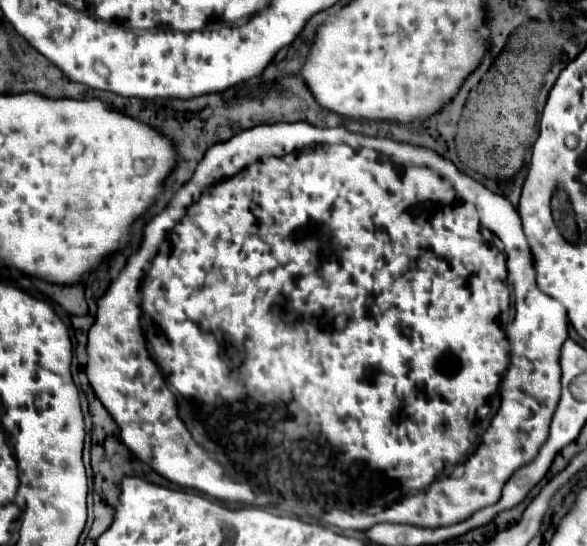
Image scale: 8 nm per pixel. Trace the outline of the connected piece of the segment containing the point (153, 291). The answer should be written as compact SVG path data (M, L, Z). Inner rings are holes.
M287 122L287 124L261 124L261 126L257 126L257 128L249 128L249 130L245 130L245 132L239 132L239 134L235 134L235 136L233 136L233 138L231 138L231 140L227 140L227 142L221 142L221 144L215 144L215 146L213 146L213 148L209 148L209 152L207 152L207 154L205 154L205 160L203 160L203 162L201 162L201 164L199 164L199 166L197 166L197 172L195 172L195 174L193 174L193 180L189 180L189 184L185 184L185 186L183 186L183 188L181 188L181 190L179 190L179 192L177 192L177 194L175 194L175 196L173 196L173 200L171 200L171 204L169 204L169 206L167 206L167 208L165 208L165 210L163 210L163 212L161 212L161 214L157 214L157 216L155 216L155 218L153 218L153 220L151 220L151 222L149 222L149 224L147 224L147 226L145 226L145 240L143 240L143 244L141 244L141 248L139 248L139 252L135 252L135 254L133 254L133 256L131 256L131 258L129 258L129 262L127 262L127 264L125 264L125 268L123 268L123 272L121 272L121 274L119 274L119 278L117 278L117 280L113 280L113 282L111 282L111 286L109 286L109 290L107 290L107 294L105 294L105 296L103 296L103 298L101 298L101 300L99 300L99 308L97 308L97 318L95 318L95 324L93 324L93 328L91 328L91 330L89 330L89 344L87 344L87 354L89 354L89 362L87 362L87 378L89 378L89 382L91 382L91 386L93 386L93 390L95 390L95 394L97 394L97 396L99 396L99 400L101 400L101 402L103 402L103 406L105 406L105 408L107 408L107 410L109 410L109 414L111 414L111 416L113 416L113 420L115 420L115 422L117 422L117 426L119 426L119 430L121 430L121 440L123 440L123 444L125 444L125 446L127 446L127 448L129 448L129 450L131 450L131 452L133 452L133 454L135 454L135 456L137 456L137 458L139 458L139 460L143 460L143 462L145 462L145 464L149 464L149 466L151 466L151 468L153 468L153 470L155 470L155 472L159 472L159 474L161 474L161 476L165 476L165 478L167 478L167 480L171 480L171 482L175 482L175 484L179 484L179 486L183 486L183 488L193 488L193 490L199 490L199 492L205 492L205 494L209 494L209 496L213 496L213 498L217 498L217 500L223 500L223 502L245 502L245 504L251 504L251 502L253 502L253 500L255 500L255 494L253 494L253 490L255 490L255 492L269 492L269 494L271 494L271 496L273 496L273 498L275 498L275 502L273 502L273 498L271 498L271 496L269 496L269 500L271 500L271 504L273 504L273 508L275 508L275 506L277 506L277 508L275 508L275 510L277 510L277 512L283 512L283 514L291 514L291 512L293 512L293 514L295 514L295 516L297 516L297 514L309 514L309 516L315 516L315 518L319 518L319 516L321 516L321 512L323 512L323 506L321 506L321 500L323 500L323 502L331 502L331 504L333 504L333 502L355 502L355 504L359 504L359 506L357 506L357 508L353 508L353 510L337 510L337 508L331 508L331 510L327 510L327 512L323 512L323 516L321 516L321 522L325 522L325 524L331 524L331 526L337 526L337 528L341 528L341 530L369 530L369 522L377 522L377 524L379 524L379 522L393 522L393 524L417 524L417 526L425 526L425 528L439 528L439 526L449 526L449 524L457 524L457 522L461 522L461 520L467 520L467 518L469 518L469 516L471 516L471 514L473 514L473 512L477 512L477 510L481 510L481 508L485 508L485 506L491 506L491 504L495 504L495 502L497 502L497 500L499 500L499 498L501 498L501 490L503 490L503 486L505 486L505 482L507 482L507 480L509 480L509 476L511 476L511 474L513 474L513 472L515 472L515 470L517 470L517 468L521 468L521 466L523 466L523 464L527 464L527 462L531 462L531 460L533 460L533 458L535 458L535 456L537 456L537 452L539 452L539 448L541 448L541 446L543 446L543 444L545 444L545 440L547 440L547 436L549 436L549 424L551 424L551 418L553 418L553 412L555 412L555 408L557 408L557 400L559 400L559 396L561 396L561 368L559 368L559 354L561 354L561 346L563 346L563 342L565 342L565 340L567 340L567 316L565 316L565 310L563 310L563 308L561 308L561 304L559 304L559 302L557 302L557 300L553 300L553 298L549 298L549 296L547 296L547 294L539 294L539 288L537 288L537 284L535 284L535 272L533 272L533 258L531 258L531 252L529 252L529 246L527 246L527 238L525 238L525 234L523 234L523 226L521 226L521 220L519 220L519 214L517 214L517 212L515 212L515 208L513 208L513 206L511 206L511 204L509 204L509 202L507 202L507 200L505 200L505 198L503 198L503 196L501 196L501 194L493 194L493 192L491 192L491 190L487 190L487 188L485 188L485 186L481 186L481 184L479 184L479 182L475 182L475 180L471 180L471 178L469 178L469 176L465 176L465 174L461 174L461 172L459 172L459 170L457 170L457 168L455 168L455 164L453 164L453 162L449 162L449 160L445 160L445 158L441 158L441 156L439 156L439 154L435 154L435 152L431 152L431 150L427 150L427 148L417 148L417 146L409 146L409 144L399 144L399 142L393 142L393 140L385 140L385 138L365 138L365 136L361 136L361 134L351 134L351 132L347 132L347 130L343 130L343 128L317 128L317 126L311 126L311 124L309 124L309 122ZM379 152L383 152L383 154L387 154L387 156L389 156L389 158L391 158L391 162L389 162L389 160L387 160L387 158L381 158L381 156L379 156ZM477 210L479 210L479 216L481 216L481 222L483 222L483 226L485 226L485 228L487 228L487 230L491 230L491 234L493 234L493 236L495 236L495 238L497 238L497 240L495 240L495 242L497 242L497 244L499 244L499 248L501 248L501 252L503 252L503 254L505 254L505 256L507 256L507 266L505 266L505 256L503 256L503 254L501 254L501 252L499 252L499 250L497 250L497 248L495 248L495 244L493 244L493 240L491 240L491 236L489 236L489 232L487 232L487 230L485 230L485 228L481 228L481 222L479 222L479 216L477 216ZM171 228L173 228L173 234L171 234L171 236L169 236L169 250L167 250L167 254L163 254L163 252L159 252L159 254L157 254L157 250L159 250L159 244L161 244L161 242L163 242L163 238L165 238L165 234L167 234L167 232L169 232L169 230L171 230ZM507 272L509 272L509 284L513 284L513 304L515 304L515 318L513 318L513 322L511 322L511 324L509 324L509 284L507 284ZM145 274L147 274L147 278L145 278L145 280L143 280L143 312L145 312L145 334L143 334L143 328L141 328L141 314L143 314L143 312L141 312L141 276L145 276ZM145 338L147 338L147 346L151 346L151 350L153 350L153 358L155 358L155 360L151 360L151 356L149 356L149 352L147 352L147 348L145 348ZM155 362L157 362L157 364L159 364L159 368L161 368L161 372L163 372L163 376L165 376L165 378L167 378L167 382L169 382L169 384L171 384L171 386L173 386L173 390L175 390L175 392L179 392L179 394L181 394L181 396L183 396L183 400L187 400L187 402L189 402L189 404L191 404L191 406L193 406L193 408L191 408L191 410L193 410L193 412L185 412L185 414L189 414L189 418L191 418L191 420L193 420L193 424L187 424L187 428L189 428L189 430L187 430L187 428L185 428L185 424L183 424L183 422L181 422L181 418L179 418L179 412L177 412L177 402L175 402L175 396L173 396L173 394L171 394L171 390L169 390L169 388L167 388L167 384L165 384L165 380L163 380L163 376L161 376L161 372L159 372L159 368L157 368L157 364L155 364ZM499 384L501 384L501 404L499 404L499 410L497 410L497 412L495 412L495 416L493 416L493 418L491 418L491 424L489 424L489 428L487 428L487 430L485 430L485 434L483 434L483 436L481 436L481 424L479 424L479 410L481 410L481 408L483 408L483 406L487 406L487 404L489 404L489 400L491 400L491 398L493 398L493 396L495 396L495 394L497 394L497 390L499 390ZM471 448L475 448L475 452L473 452L473 454L471 454L471 456L469 456L469 458L467 458L467 452L469 452L469 450L471 450ZM451 466L455 466L455 470L453 470L453 472L451 472L451 474L449 474L449 476L445 476L445 478L437 478L437 476L439 476L439 474L441 474L441 472L445 472L445 470L447 470L447 468L451 468ZM405 480L415 480L415 488L417 488L417 490L415 490L415 494L413 494L413 490L411 490L411 488L405 488L405 486L403 486L403 484L401 484L401 482L405 482ZM365 500L369 500L369 514L367 514L367 512L361 512L361 508L365 508Z

